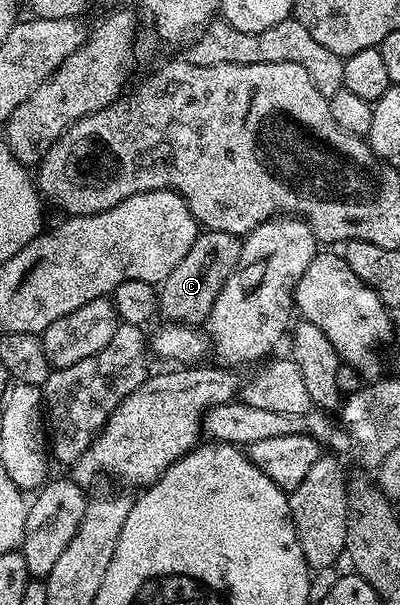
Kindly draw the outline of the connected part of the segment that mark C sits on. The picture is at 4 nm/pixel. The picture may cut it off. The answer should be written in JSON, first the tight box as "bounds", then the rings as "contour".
{"bounds":[158,229,241,327],"contour":[[[203,229],[192,248],[188,248],[188,256],[184,256],[160,283],[158,309],[161,317],[170,324],[197,327],[205,323],[212,312],[212,304],[216,304],[216,296],[220,296],[220,288],[224,288],[224,280],[232,276],[241,251],[239,235]]]}

